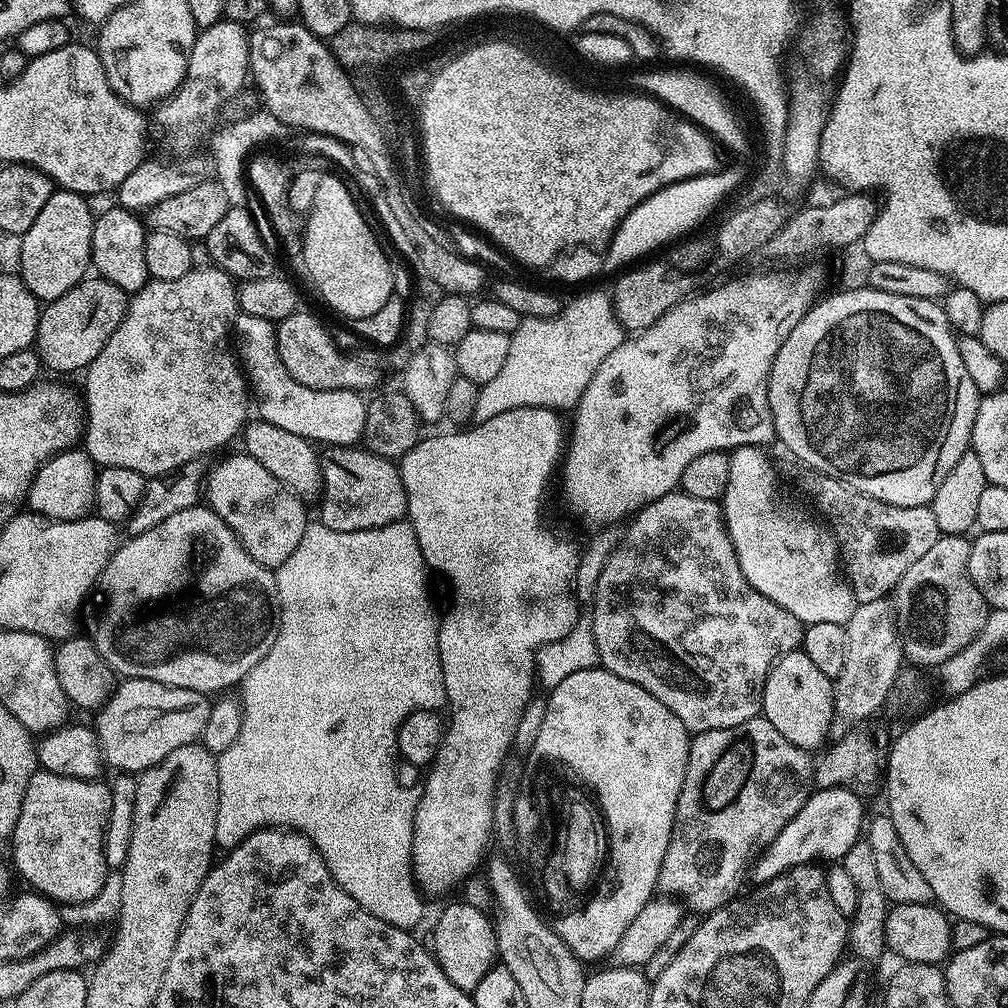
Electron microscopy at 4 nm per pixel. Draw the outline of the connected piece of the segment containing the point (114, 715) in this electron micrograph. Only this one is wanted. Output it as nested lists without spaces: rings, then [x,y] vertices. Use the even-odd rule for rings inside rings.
[[[124,678],[117,683],[104,707],[95,713],[94,727],[105,761],[116,770],[139,774],[153,768],[178,746],[199,741],[206,730],[213,701],[203,692],[166,686],[162,682]]]

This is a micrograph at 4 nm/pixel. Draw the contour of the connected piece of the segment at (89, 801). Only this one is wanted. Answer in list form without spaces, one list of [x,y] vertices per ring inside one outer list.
[[[37,770],[26,786],[26,798],[22,798],[22,814],[10,837],[12,860],[16,868],[29,880],[31,887],[39,895],[48,897],[57,905],[85,903],[92,900],[102,890],[103,882],[110,871],[104,857],[104,831],[108,829],[110,818],[111,787],[100,780],[79,780],[66,778],[62,774],[50,774]]]

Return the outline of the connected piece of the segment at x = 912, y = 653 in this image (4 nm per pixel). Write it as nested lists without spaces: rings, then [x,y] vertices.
[[[941,535],[940,540],[934,542],[934,546],[930,546],[930,550],[926,550],[926,554],[922,554],[922,558],[918,558],[914,562],[914,566],[910,566],[910,570],[906,570],[906,574],[902,574],[902,578],[896,584],[895,588],[892,589],[890,593],[890,607],[892,609],[892,615],[895,617],[896,630],[900,637],[900,647],[909,661],[913,660],[916,664],[933,664],[933,666],[945,664],[950,658],[954,658],[954,654],[958,654],[958,650],[962,650],[968,645],[982,630],[982,626],[988,621],[988,613],[990,611],[988,603],[982,598],[982,594],[978,594],[978,586],[974,586],[974,582],[968,573],[971,549],[972,540],[969,539],[967,535]]]

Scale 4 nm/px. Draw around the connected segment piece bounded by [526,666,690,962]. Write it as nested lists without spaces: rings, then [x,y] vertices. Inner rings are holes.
[[[602,666],[591,668],[590,670],[578,670],[578,674],[570,674],[570,678],[558,682],[558,686],[551,689],[547,693],[548,700],[544,704],[545,717],[542,718],[542,730],[538,730],[538,742],[534,742],[534,749],[536,752],[530,750],[527,759],[532,762],[532,784],[536,784],[536,768],[540,768],[540,784],[592,784],[592,788],[596,788],[596,792],[600,792],[600,800],[604,800],[604,808],[608,808],[608,820],[612,820],[612,868],[604,868],[604,872],[592,872],[592,880],[596,880],[596,884],[592,884],[592,892],[588,892],[586,900],[588,904],[584,904],[584,909],[577,908],[573,913],[567,915],[560,915],[558,917],[559,923],[551,923],[550,926],[558,934],[558,938],[562,938],[562,942],[571,950],[576,956],[577,960],[587,962],[587,960],[596,960],[599,956],[604,956],[613,953],[622,934],[626,934],[626,926],[630,926],[630,922],[634,922],[634,918],[638,918],[638,910],[642,910],[642,906],[646,906],[648,901],[653,899],[654,893],[657,891],[656,883],[658,882],[658,874],[662,870],[662,858],[666,858],[666,846],[670,846],[670,834],[674,826],[674,814],[678,806],[678,794],[682,790],[682,782],[686,778],[686,766],[688,765],[688,745],[690,743],[690,733],[685,724],[678,719],[670,710],[666,710],[666,706],[662,702],[658,702],[658,698],[654,698],[654,694],[650,694],[646,690],[642,690],[642,686],[638,686],[634,682],[626,682],[626,678],[618,678],[618,674],[606,671]]]

